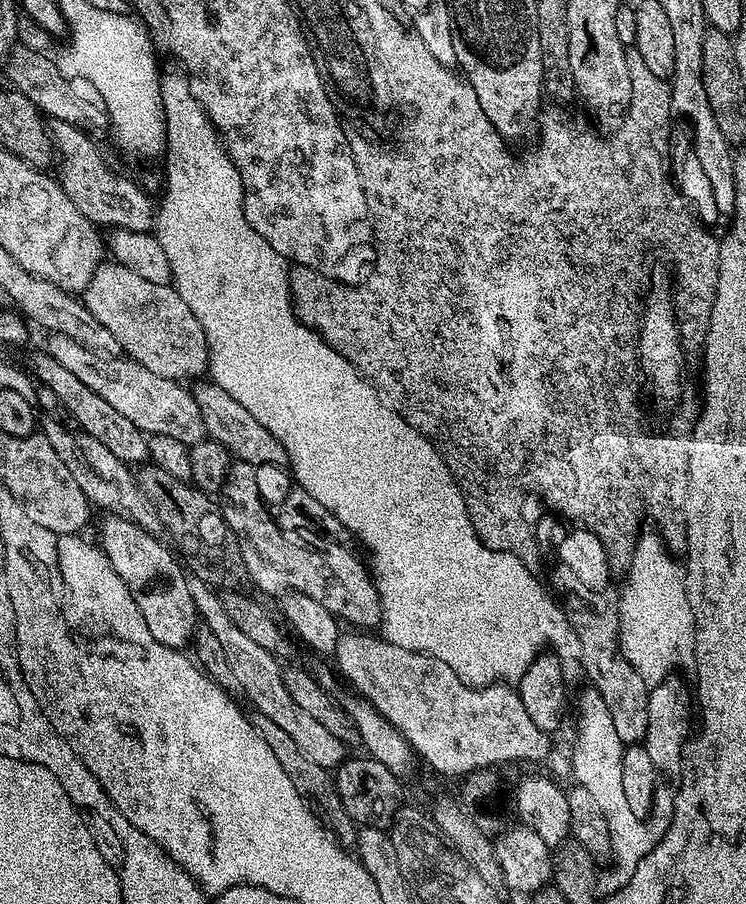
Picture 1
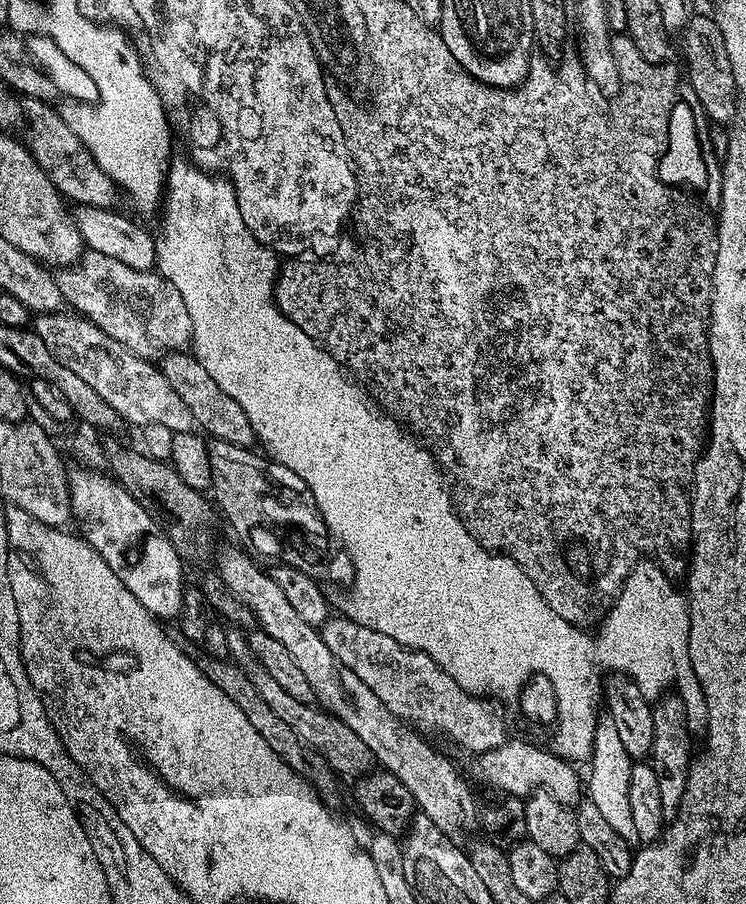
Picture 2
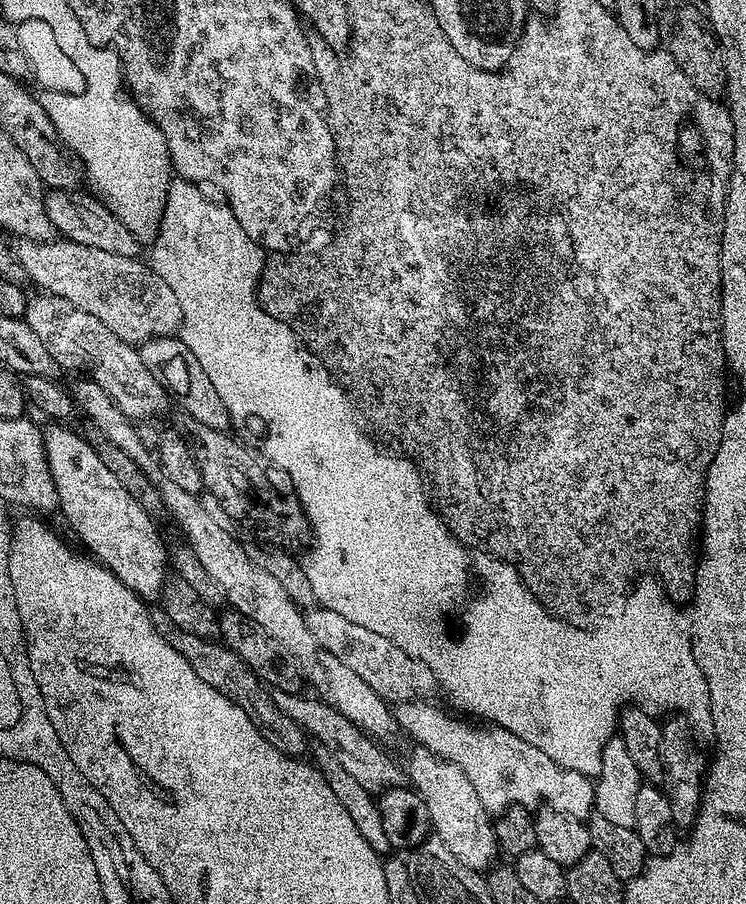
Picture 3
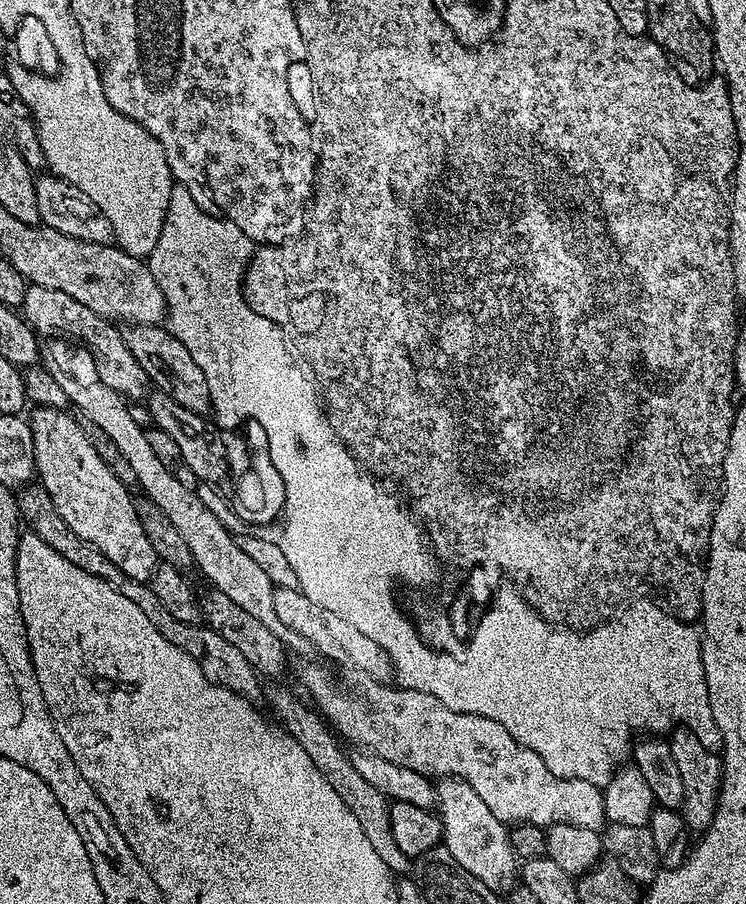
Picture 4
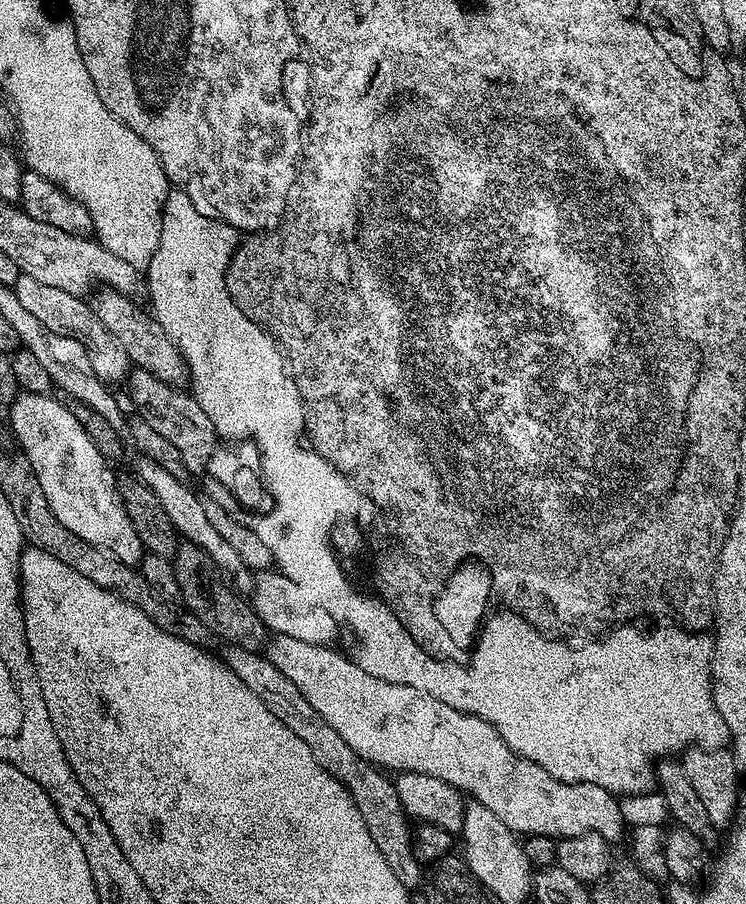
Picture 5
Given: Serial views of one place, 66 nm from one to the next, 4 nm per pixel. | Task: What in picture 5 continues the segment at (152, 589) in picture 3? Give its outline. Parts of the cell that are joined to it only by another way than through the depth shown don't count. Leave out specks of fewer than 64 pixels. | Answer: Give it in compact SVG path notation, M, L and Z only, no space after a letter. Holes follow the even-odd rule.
M21 391L12 401L7 409L8 420L20 443L19 451L33 468L55 517L71 534L111 553L122 563L139 565L146 549L134 530L134 522L130 522L130 514L126 514L126 506L122 506L113 465L82 430L82 422L70 414L67 403L59 404L54 397Z

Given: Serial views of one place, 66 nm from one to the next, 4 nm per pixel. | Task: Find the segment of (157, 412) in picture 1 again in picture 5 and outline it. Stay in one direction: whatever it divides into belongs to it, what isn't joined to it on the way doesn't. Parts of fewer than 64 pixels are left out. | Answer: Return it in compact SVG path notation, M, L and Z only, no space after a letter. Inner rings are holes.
M23 274L14 287L18 294L18 302L22 302L22 306L26 306L26 310L30 310L34 318L38 318L38 322L42 322L47 332L66 334L70 338L81 340L90 354L94 374L98 374L98 378L105 384L116 386L120 379L121 383L129 375L130 361L126 350L122 350L114 334L110 334L110 330L106 330L106 326L98 322L87 299L70 294L66 290L58 290L58 286L46 286L46 282L38 282L38 278L30 278Z

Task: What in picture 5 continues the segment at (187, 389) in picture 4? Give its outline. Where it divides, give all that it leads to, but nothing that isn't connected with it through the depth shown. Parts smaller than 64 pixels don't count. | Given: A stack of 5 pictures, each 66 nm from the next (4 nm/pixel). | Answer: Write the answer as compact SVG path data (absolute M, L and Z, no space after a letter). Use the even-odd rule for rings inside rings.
M104 290L101 293L97 300L91 301L92 311L95 312L98 322L102 322L102 326L106 326L110 334L114 334L122 350L126 350L129 361L136 368L154 374L154 378L162 378L162 382L177 386L187 385L190 380L188 364L180 353L179 346L170 338L170 334L166 334L166 330L162 330L151 311L144 309L143 312L142 309L136 308L137 301L120 292Z

